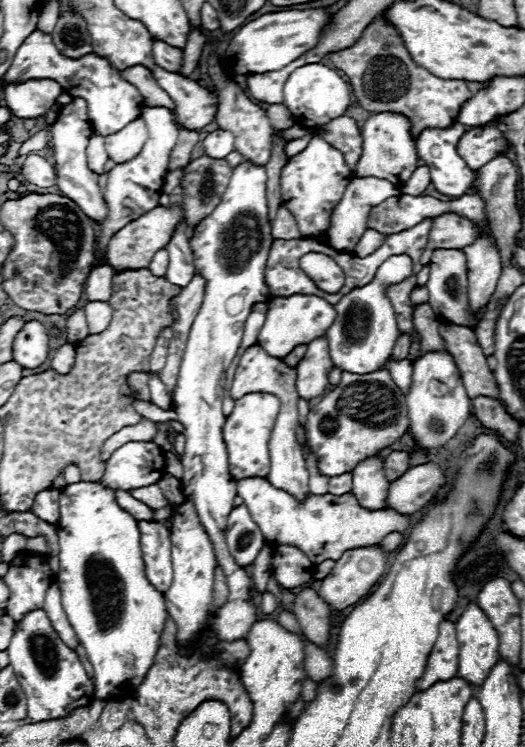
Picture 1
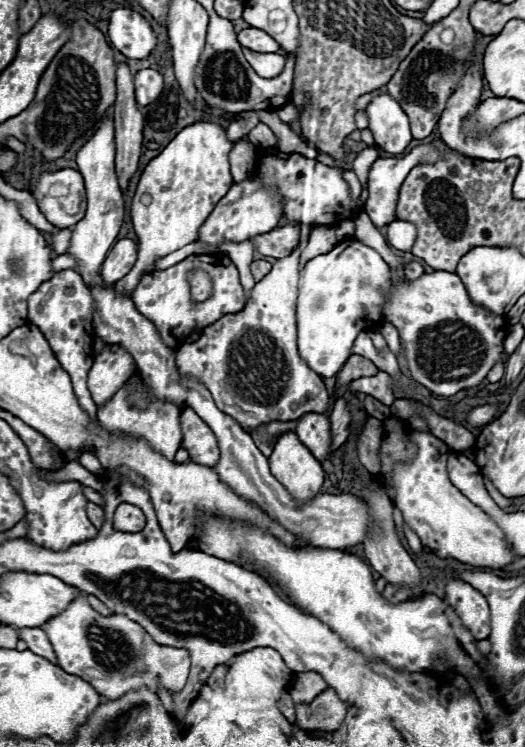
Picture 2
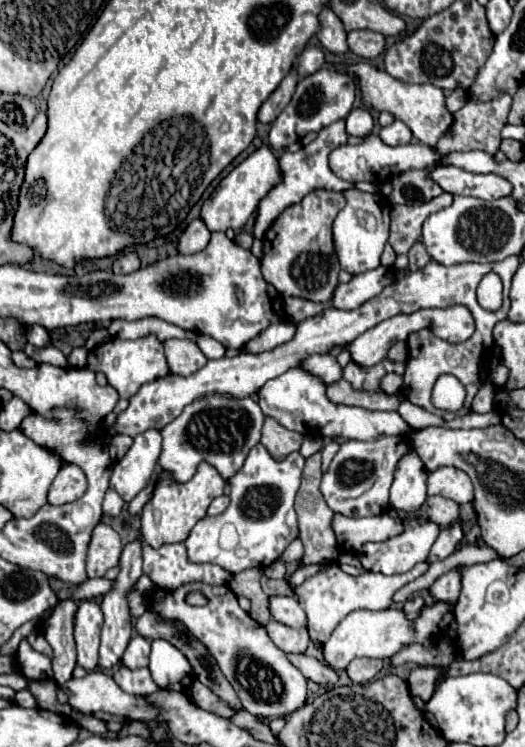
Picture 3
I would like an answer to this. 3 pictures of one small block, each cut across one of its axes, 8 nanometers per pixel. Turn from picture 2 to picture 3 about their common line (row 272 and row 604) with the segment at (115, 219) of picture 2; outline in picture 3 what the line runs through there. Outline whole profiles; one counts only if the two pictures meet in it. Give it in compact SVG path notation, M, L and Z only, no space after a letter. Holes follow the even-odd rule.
M82 600L74 622L74 640L78 648L76 664L86 672L98 666L98 646L100 646L102 610L94 600Z

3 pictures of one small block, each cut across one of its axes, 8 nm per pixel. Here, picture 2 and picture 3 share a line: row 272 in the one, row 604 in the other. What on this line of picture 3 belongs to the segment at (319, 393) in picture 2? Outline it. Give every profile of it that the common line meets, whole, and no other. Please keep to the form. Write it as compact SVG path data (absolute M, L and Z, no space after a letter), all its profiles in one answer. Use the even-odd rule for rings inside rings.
M268 596L268 608L274 620L290 628L306 626L306 614L294 596Z

